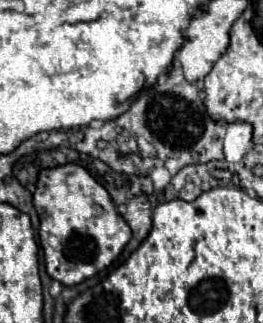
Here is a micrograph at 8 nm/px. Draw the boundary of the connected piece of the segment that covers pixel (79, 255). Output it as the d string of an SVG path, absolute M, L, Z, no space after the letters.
M67 163L67 165L61 165L57 169L41 171L39 181L37 181L37 189L33 195L33 205L35 205L39 219L41 219L39 241L41 241L41 247L45 253L47 273L51 279L59 281L65 287L73 287L73 285L97 275L105 267L109 267L121 255L123 247L131 239L131 229L123 221L123 217L117 213L115 203L111 201L107 189L103 185L99 185L89 175L89 171L79 167L79 165Z

